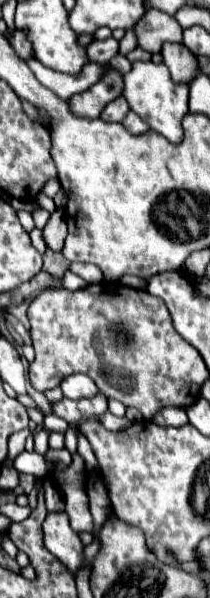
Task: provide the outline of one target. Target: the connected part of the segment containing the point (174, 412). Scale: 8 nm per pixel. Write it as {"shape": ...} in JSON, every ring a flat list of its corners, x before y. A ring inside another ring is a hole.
{"shape":[[165,408,153,418,153,422,159,424,159,426,185,426,189,420,187,420,185,410,181,410,181,408]]}

